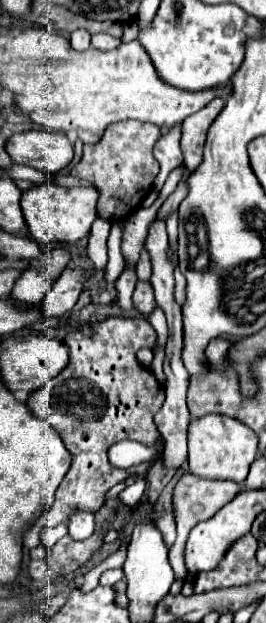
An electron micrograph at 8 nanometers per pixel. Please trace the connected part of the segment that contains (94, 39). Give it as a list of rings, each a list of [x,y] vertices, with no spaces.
[[[96,34],[91,37],[91,46],[98,50],[114,50],[120,44],[120,38],[110,34]]]

